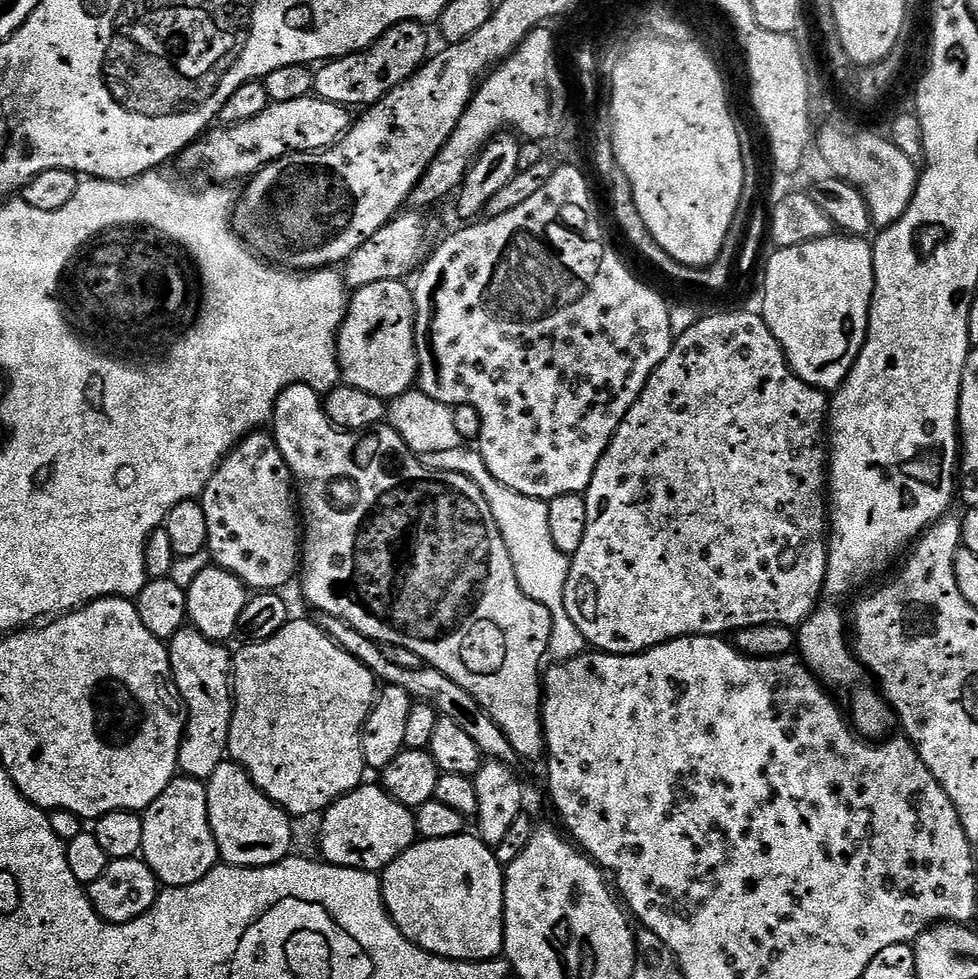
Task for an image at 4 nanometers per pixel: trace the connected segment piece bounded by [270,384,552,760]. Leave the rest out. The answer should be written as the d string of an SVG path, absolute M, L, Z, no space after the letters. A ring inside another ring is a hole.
M291 384L286 390L282 390L282 394L276 403L276 409L272 411L270 421L270 432L274 437L278 450L282 450L282 458L286 458L286 466L290 466L292 471L292 479L294 481L295 491L298 493L298 504L302 509L302 576L304 572L304 596L313 604L316 612L325 612L334 618L342 618L342 622L346 622L350 626L354 626L354 630L358 630L358 634L366 634L366 638L375 640L377 644L383 646L393 644L394 646L406 646L406 650L414 650L414 654L418 654L418 658L422 658L425 665L430 668L442 670L442 674L446 674L446 678L454 678L454 682L458 682L458 686L462 686L462 690L466 690L466 694L470 694L474 698L474 702L478 702L478 706L485 708L494 718L494 722L498 722L498 726L502 730L502 734L506 734L506 738L510 742L510 746L514 746L517 757L532 760L535 756L543 757L546 749L544 746L544 718L542 715L542 667L540 663L546 660L548 656L548 643L550 642L550 630L552 629L552 619L550 618L550 610L546 610L546 606L542 606L538 602L534 602L522 590L522 586L518 586L518 574L514 574L514 562L510 558L510 550L506 550L506 542L502 542L502 534L498 530L498 522L494 522L494 514L490 510L490 506L486 502L486 498L482 494L482 490L468 476L463 476L461 472L455 470L450 472L440 472L437 468L429 468L427 463L416 453L410 451L406 446L406 442L402 442L402 438L390 426L377 426L371 430L365 431L363 434L358 432L349 432L345 429L336 427L328 421L328 416L324 412L321 393L315 392L310 386L305 384Z

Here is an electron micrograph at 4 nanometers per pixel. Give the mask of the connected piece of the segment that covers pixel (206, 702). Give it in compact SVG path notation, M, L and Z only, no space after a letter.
M185 626L178 630L178 634L174 634L174 638L167 641L168 657L170 658L170 666L174 674L174 682L180 691L180 698L183 707L186 709L186 727L184 730L184 740L180 743L180 762L179 771L185 776L192 776L195 780L207 781L214 774L214 770L218 770L218 766L225 763L228 756L228 735L230 734L230 726L232 725L232 709L234 707L234 656L230 651L227 652L225 645L219 640L208 640L196 628Z

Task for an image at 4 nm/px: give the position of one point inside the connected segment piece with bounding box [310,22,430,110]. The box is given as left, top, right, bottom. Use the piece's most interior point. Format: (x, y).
(366, 77)

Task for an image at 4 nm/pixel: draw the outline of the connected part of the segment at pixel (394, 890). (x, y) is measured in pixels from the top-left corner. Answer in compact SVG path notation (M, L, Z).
M461 834L454 838L438 838L437 840L420 840L410 845L405 852L382 873L384 889L384 905L390 918L402 930L402 934L410 942L417 944L422 950L432 952L436 956L445 956L447 960L495 960L504 950L504 873L505 869L496 861L496 853L480 839L479 835Z

